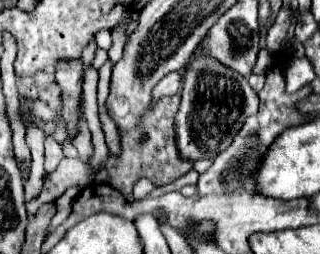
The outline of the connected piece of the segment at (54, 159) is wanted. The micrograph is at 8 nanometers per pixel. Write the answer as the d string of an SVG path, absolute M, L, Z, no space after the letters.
M49 136L45 142L45 172L51 174L57 168L57 164L61 162L61 158L63 158L61 144L55 142L53 136Z

